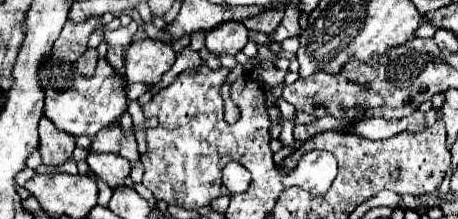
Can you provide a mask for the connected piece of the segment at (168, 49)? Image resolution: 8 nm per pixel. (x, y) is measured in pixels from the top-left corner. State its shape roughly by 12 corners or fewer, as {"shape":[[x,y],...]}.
{"shape":[[160,40],[126,50],[128,82],[158,84],[176,52]]}

